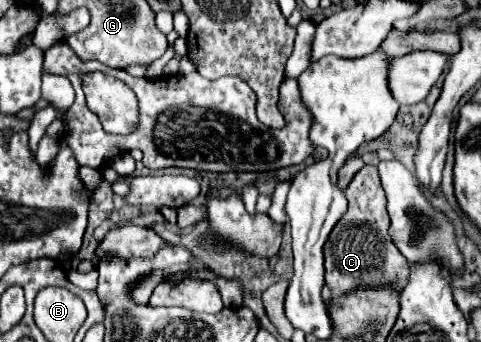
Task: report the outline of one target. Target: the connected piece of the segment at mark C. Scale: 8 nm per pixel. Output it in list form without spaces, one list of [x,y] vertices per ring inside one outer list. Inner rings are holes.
[[[364,165],[354,175],[352,183],[348,185],[348,189],[344,193],[348,197],[348,211],[336,223],[336,227],[332,229],[332,233],[328,237],[328,243],[324,245],[326,277],[328,277],[328,287],[332,291],[332,295],[338,297],[338,295],[344,295],[344,293],[348,293],[350,289],[356,289],[356,287],[388,285],[388,283],[394,283],[398,289],[402,289],[404,283],[408,281],[408,261],[400,255],[400,251],[396,249],[396,245],[392,243],[392,239],[388,235],[390,219],[388,219],[388,211],[386,211],[386,203],[384,203],[384,189],[380,187],[380,177],[376,175],[376,167]]]

